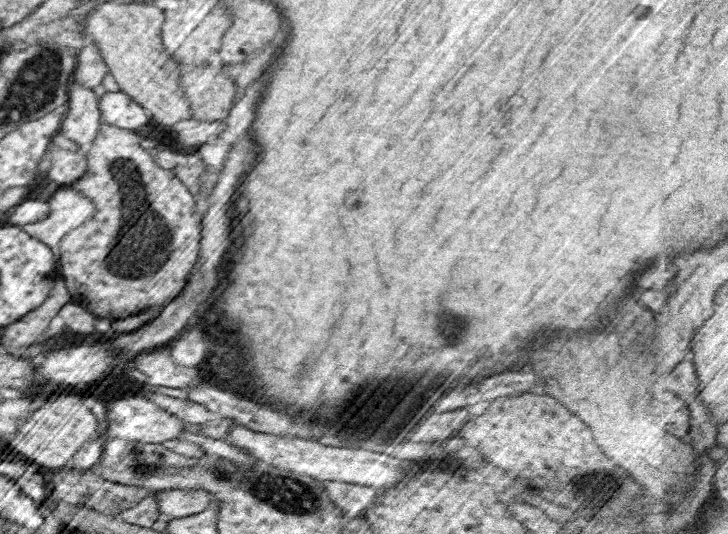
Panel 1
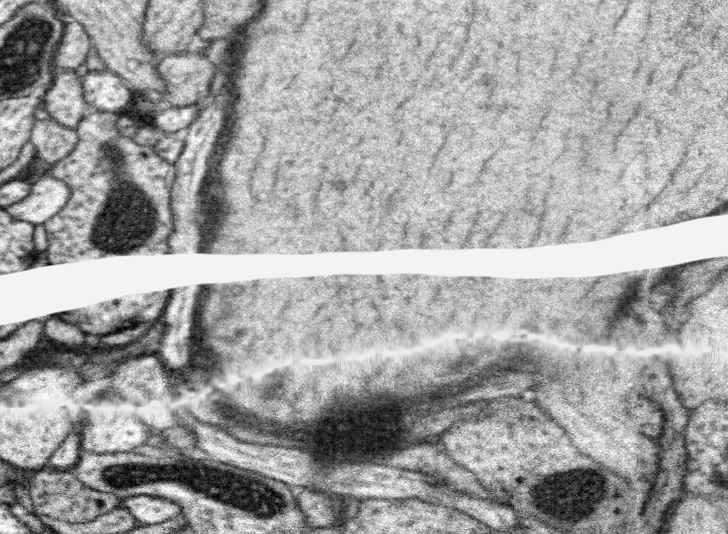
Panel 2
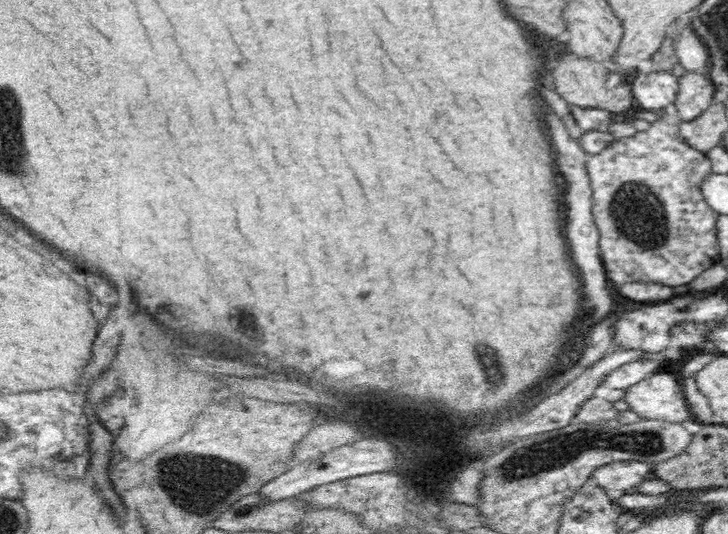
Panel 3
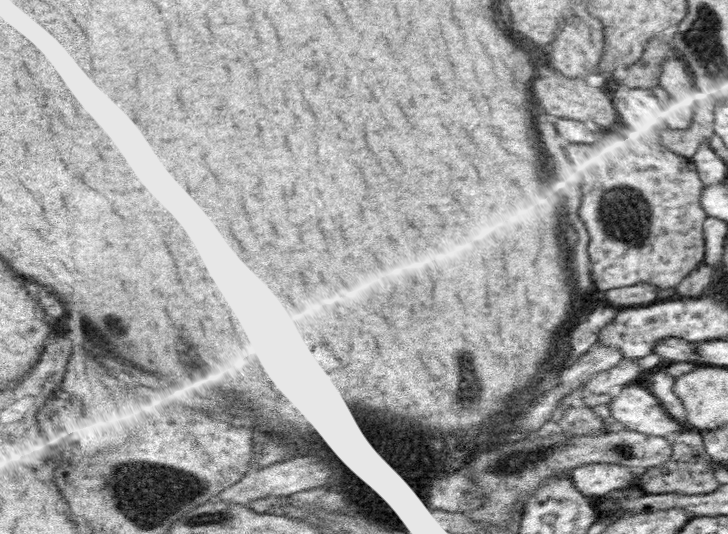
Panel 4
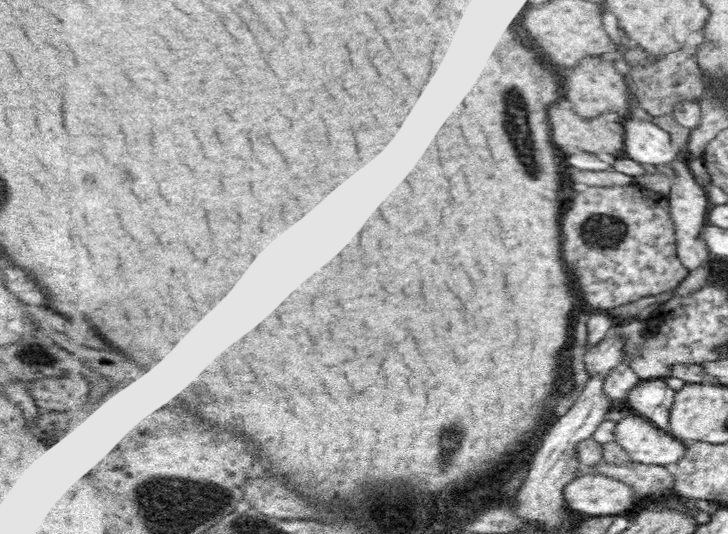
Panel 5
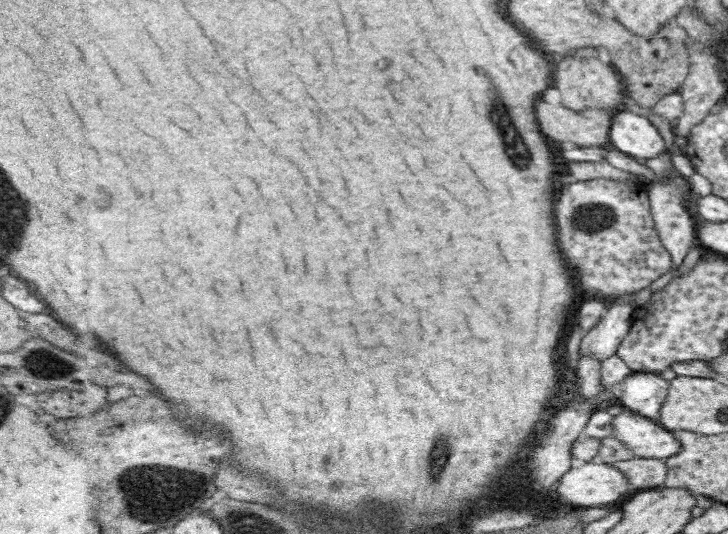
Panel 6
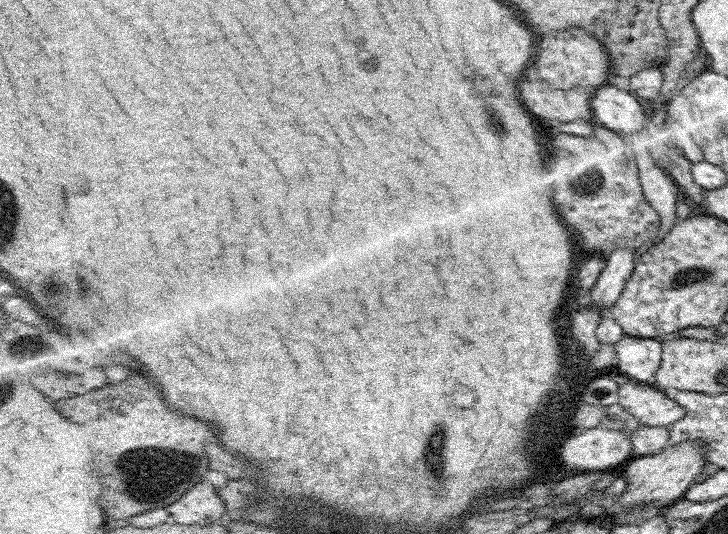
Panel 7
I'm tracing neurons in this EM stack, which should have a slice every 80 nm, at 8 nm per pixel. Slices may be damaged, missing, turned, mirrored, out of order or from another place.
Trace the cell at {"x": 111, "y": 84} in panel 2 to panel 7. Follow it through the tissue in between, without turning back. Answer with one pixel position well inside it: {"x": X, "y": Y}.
{"x": 614, "y": 108}

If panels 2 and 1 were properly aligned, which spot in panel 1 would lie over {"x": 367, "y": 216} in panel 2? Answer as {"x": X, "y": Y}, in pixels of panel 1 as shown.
{"x": 384, "y": 238}

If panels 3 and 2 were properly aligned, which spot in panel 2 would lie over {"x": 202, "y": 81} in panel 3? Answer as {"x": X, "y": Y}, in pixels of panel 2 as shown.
{"x": 557, "y": 71}

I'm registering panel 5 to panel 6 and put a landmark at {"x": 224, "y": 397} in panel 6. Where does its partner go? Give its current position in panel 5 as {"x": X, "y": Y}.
{"x": 239, "y": 410}

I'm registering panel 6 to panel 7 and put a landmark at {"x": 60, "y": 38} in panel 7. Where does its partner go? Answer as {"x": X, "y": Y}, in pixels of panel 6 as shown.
{"x": 82, "y": 52}

